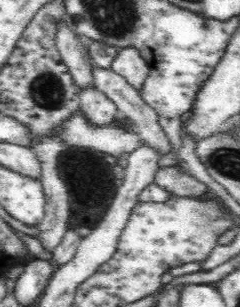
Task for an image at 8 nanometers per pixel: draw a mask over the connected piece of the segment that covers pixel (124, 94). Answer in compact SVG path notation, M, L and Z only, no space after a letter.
M92 63L94 86L113 101L121 115L130 118L133 126L139 131L144 146L156 150L160 156L173 152L173 143L165 129L159 125L157 114L141 98L141 93L113 69L100 67Z

